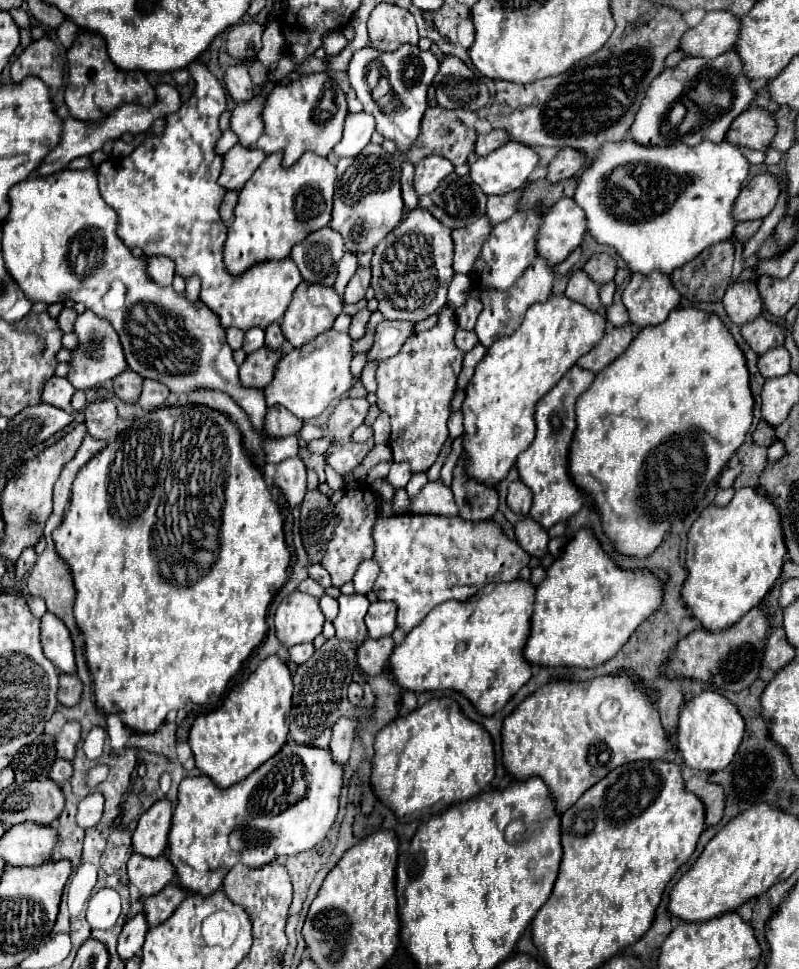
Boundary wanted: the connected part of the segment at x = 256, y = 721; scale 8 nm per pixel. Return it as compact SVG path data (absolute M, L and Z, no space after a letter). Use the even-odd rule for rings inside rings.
M272 654L258 664L258 668L248 676L244 684L226 696L220 708L200 714L194 720L188 742L196 758L196 768L210 776L220 788L238 784L286 744L286 716L290 706L292 674L280 656Z

